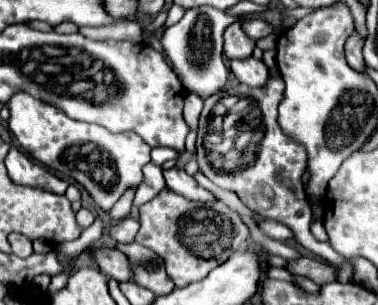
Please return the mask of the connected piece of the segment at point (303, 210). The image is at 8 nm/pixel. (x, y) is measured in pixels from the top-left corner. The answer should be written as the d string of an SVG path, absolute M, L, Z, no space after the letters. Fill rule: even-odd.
M281 76L277 78L269 78L267 86L263 86L263 90L251 90L249 86L239 84L231 96L225 96L223 100L215 100L215 96L205 100L205 108L199 116L199 134L197 134L197 162L199 162L199 170L205 174L205 168L213 168L213 164L207 158L207 148L203 148L203 140L209 134L209 122L219 114L215 106L225 106L223 114L231 116L231 124L237 130L245 130L245 140L251 138L249 142L257 142L257 152L255 152L255 164L251 164L249 168L245 168L243 172L217 172L215 170L215 182L219 188L231 190L239 196L239 200L253 212L257 212L263 218L271 218L277 222L287 224L295 238L299 240L299 244L303 244L307 250L319 254L321 258L329 260L335 266L343 266L347 260L337 254L329 244L317 242L315 236L311 234L309 226L313 222L313 214L311 214L311 206L305 200L305 190L303 190L303 172L307 168L307 152L303 150L303 146L299 146L297 142L293 142L291 138L287 138L287 134L281 130L279 122L277 122L277 106L283 98L283 90L285 84L281 80Z

